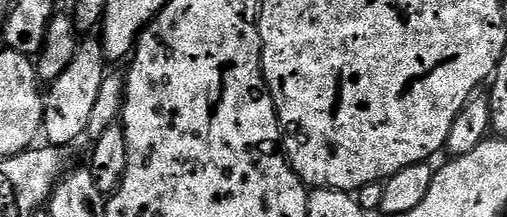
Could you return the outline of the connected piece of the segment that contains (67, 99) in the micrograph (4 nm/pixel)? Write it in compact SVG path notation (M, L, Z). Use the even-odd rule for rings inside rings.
M81 39L76 45L76 53L70 62L70 66L66 66L66 70L62 70L62 74L58 74L56 80L51 81L47 85L44 92L44 113L42 114L42 136L51 147L67 149L68 144L72 144L81 135L87 133L87 122L90 114L94 109L94 102L98 99L98 92L102 87L102 82L106 75L106 61L104 58L104 46L99 39L92 40Z

